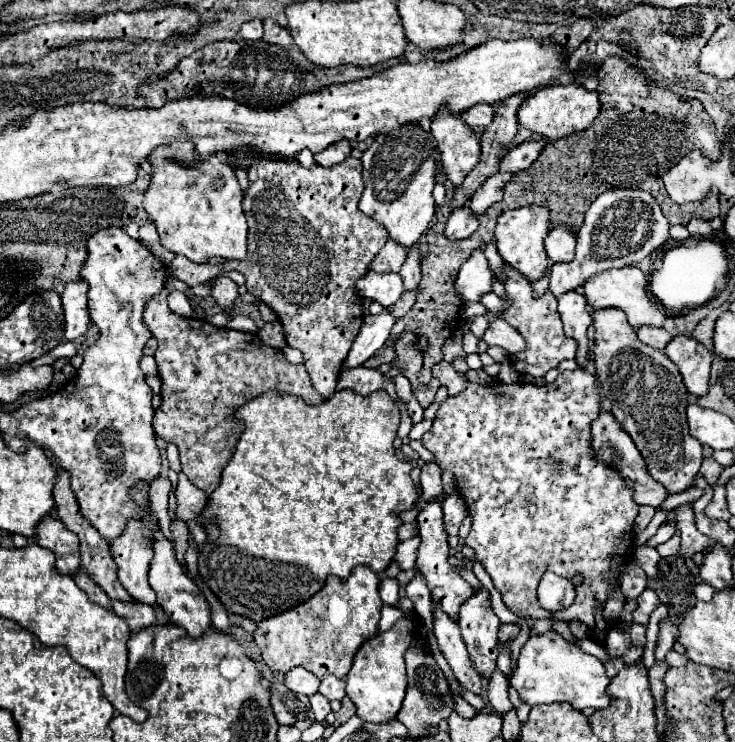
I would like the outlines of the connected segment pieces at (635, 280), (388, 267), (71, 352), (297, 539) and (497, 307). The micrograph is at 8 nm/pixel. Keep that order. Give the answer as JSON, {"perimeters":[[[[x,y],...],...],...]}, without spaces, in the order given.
{"perimeters":[[[[626,266],[620,270],[608,270],[602,274],[596,274],[594,278],[590,278],[584,284],[584,296],[588,300],[588,304],[592,308],[622,308],[628,316],[628,322],[634,328],[640,328],[644,324],[650,326],[662,326],[668,318],[666,308],[650,298],[650,290],[648,290],[648,280],[650,276],[646,276],[638,266]]],[[[388,238],[386,246],[376,254],[370,270],[374,270],[374,272],[400,272],[404,258],[406,258],[406,248],[402,244],[396,244],[396,240]]],[[[60,342],[54,350],[50,350],[48,352],[52,358],[60,358],[60,356],[68,356],[68,358],[72,358],[72,356],[76,356],[76,346],[72,344],[72,342]]],[[[340,390],[332,398],[328,398],[322,406],[308,406],[308,404],[304,404],[304,400],[290,396],[290,394],[282,394],[282,392],[266,392],[264,396],[258,396],[252,402],[236,408],[234,416],[236,416],[236,420],[240,420],[244,424],[244,430],[236,442],[230,462],[226,464],[226,468],[222,472],[220,486],[210,494],[206,508],[198,516],[200,526],[206,526],[208,522],[216,522],[216,526],[220,528],[220,536],[214,542],[208,540],[200,550],[198,574],[230,614],[240,614],[254,622],[260,622],[266,618],[266,614],[272,616],[278,612],[286,612],[286,610],[306,602],[310,596],[314,596],[324,586],[326,576],[330,576],[330,574],[348,578],[350,570],[360,564],[368,564],[372,570],[382,572],[392,562],[396,544],[398,544],[398,536],[396,536],[396,528],[400,526],[398,514],[412,508],[412,504],[416,500],[416,490],[414,490],[414,482],[410,478],[410,470],[412,470],[410,462],[400,460],[392,446],[398,424],[400,424],[400,412],[398,412],[398,406],[394,404],[394,400],[388,396],[388,392],[378,390],[378,392],[372,392],[370,396],[360,396],[352,390]]],[[[494,292],[484,294],[484,296],[480,298],[480,302],[482,302],[492,314],[500,314],[500,312],[502,312],[502,302],[500,302],[500,298],[498,298]]]]}

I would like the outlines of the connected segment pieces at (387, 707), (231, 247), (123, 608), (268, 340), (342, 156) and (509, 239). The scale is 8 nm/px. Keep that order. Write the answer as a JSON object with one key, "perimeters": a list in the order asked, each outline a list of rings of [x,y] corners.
{"perimeters":[[[[388,630],[374,634],[356,652],[354,664],[346,676],[346,694],[356,704],[356,714],[366,722],[388,722],[398,714],[406,694],[404,654],[410,642],[412,634],[408,630]]],[[[172,144],[172,148],[154,148],[152,160],[148,160],[150,166],[150,184],[144,192],[144,208],[154,220],[162,244],[174,252],[182,254],[192,262],[208,262],[208,258],[230,258],[230,260],[242,260],[246,256],[246,216],[242,210],[242,188],[238,186],[234,168],[230,164],[220,162],[216,156],[208,156],[204,160],[198,160],[196,166],[192,166],[192,158],[196,158],[196,152],[192,152],[192,144]]],[[[114,602],[112,604],[114,612],[128,618],[128,624],[130,624],[130,630],[132,632],[138,632],[138,630],[144,630],[144,628],[150,628],[150,626],[156,626],[156,614],[154,614],[154,608],[152,606],[144,606],[144,604],[124,604],[124,602]]],[[[278,320],[264,322],[264,326],[258,330],[258,336],[260,336],[260,340],[264,340],[264,344],[268,344],[272,348],[278,348],[278,350],[286,348],[284,328],[282,328],[282,324]]],[[[340,140],[340,142],[328,146],[326,150],[314,154],[314,160],[316,160],[316,164],[320,164],[320,166],[334,166],[334,164],[344,162],[344,160],[350,156],[350,152],[352,152],[350,140]]],[[[522,206],[518,210],[506,210],[494,228],[496,246],[506,264],[522,272],[528,280],[538,280],[548,272],[548,256],[544,252],[544,236],[550,232],[550,212],[548,208],[536,206]]]]}

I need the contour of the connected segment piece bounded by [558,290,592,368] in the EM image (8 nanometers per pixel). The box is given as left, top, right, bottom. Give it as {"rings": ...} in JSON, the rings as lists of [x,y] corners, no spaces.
{"rings":[[[576,290],[566,292],[564,296],[558,296],[558,312],[564,322],[564,332],[578,340],[578,354],[576,362],[584,368],[586,358],[588,358],[588,338],[586,338],[586,328],[592,324],[588,304],[584,304],[584,296]]]}

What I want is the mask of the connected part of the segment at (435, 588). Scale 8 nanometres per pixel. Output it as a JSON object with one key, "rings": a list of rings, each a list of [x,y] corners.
{"rings":[[[430,500],[424,504],[422,512],[418,514],[418,532],[420,532],[420,548],[418,548],[418,558],[416,558],[416,570],[420,570],[428,582],[428,588],[432,592],[432,602],[440,602],[442,610],[452,618],[458,620],[458,610],[464,600],[472,596],[472,586],[462,580],[462,576],[456,572],[454,566],[448,564],[448,534],[444,532],[444,516],[440,508],[442,500]]]}

